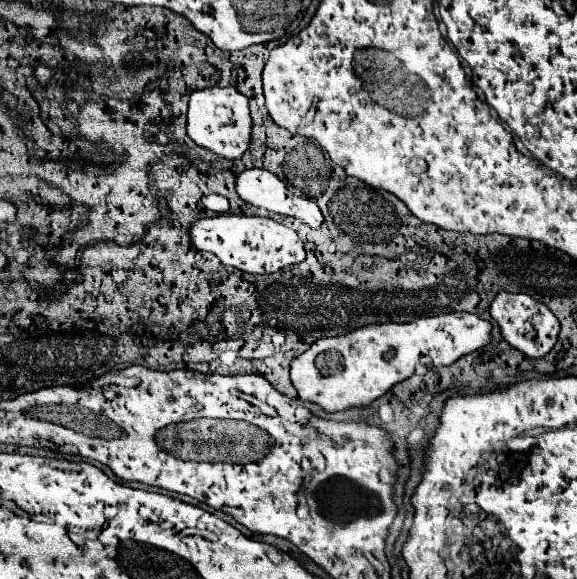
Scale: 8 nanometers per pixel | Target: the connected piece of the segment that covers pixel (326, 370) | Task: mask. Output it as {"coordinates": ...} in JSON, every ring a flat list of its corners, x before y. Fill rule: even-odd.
{"coordinates":[[445,313,411,323,365,325,341,337,317,339,291,363,291,381,299,399,313,401,325,411,369,405,395,383,413,375,417,365,451,365,459,357,491,343,491,323,475,313]]}

